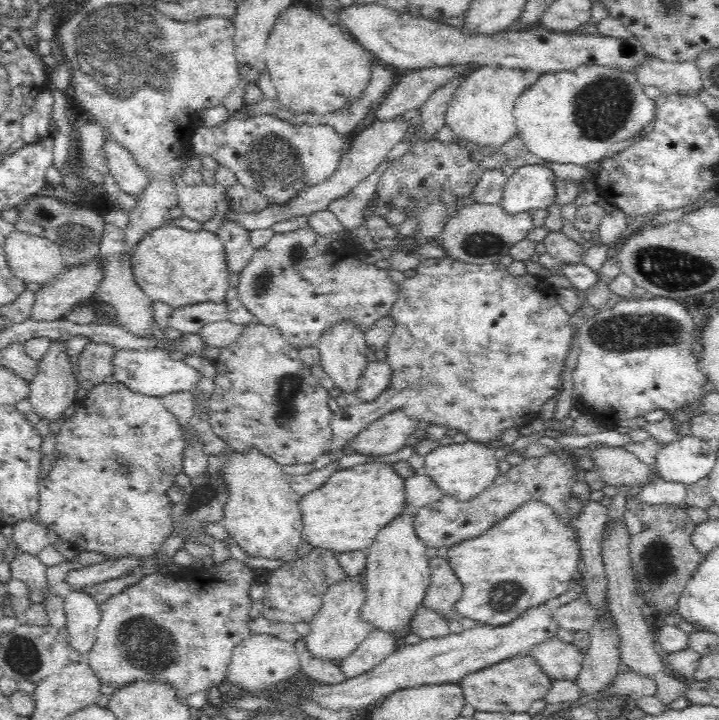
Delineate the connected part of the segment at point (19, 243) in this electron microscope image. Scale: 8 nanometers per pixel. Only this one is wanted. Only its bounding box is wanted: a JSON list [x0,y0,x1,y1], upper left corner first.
[3,230,65,285]

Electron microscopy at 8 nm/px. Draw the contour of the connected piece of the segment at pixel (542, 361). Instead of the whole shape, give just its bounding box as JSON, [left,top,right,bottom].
[326,258,574,452]

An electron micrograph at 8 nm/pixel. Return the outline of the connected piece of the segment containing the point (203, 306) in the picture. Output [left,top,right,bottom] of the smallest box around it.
[169,302,229,333]

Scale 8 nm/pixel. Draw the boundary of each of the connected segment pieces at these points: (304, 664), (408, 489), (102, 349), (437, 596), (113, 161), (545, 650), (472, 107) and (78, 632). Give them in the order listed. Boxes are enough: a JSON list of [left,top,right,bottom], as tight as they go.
[[294,637,347,685],[404,471,444,508],[76,344,118,385],[423,559,463,619],[102,137,150,197],[528,636,585,681],[445,65,539,148],[65,591,102,659]]

